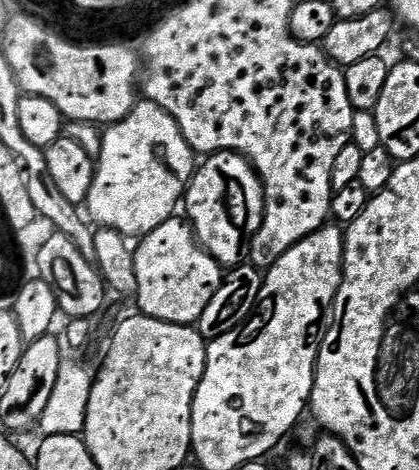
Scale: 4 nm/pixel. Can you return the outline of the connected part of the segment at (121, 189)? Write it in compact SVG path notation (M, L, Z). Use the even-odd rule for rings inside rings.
M143 99L120 122L109 125L102 136L102 149L96 152L94 181L88 209L103 228L115 228L127 238L141 238L175 215L174 207L183 203L187 187L194 179L196 153L184 138L180 126L160 106Z

